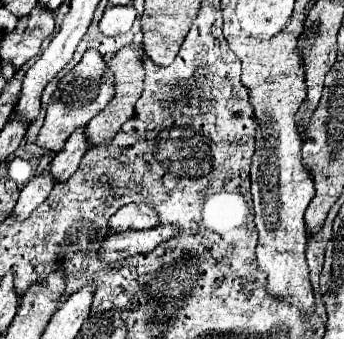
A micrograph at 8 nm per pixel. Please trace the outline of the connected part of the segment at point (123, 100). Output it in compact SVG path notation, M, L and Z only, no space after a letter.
M128 45L128 47L120 49L108 61L108 69L114 73L114 79L116 79L116 93L114 93L112 101L86 125L86 139L88 139L90 147L110 143L114 139L114 135L120 131L122 123L134 115L134 103L142 93L142 81L144 81L144 67L140 63L140 55L142 55L142 47Z

